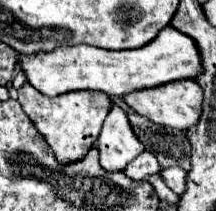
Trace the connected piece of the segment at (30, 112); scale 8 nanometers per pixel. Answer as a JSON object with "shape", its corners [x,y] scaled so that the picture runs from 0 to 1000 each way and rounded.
{"shape":[[[116,393],[88,422],[79,479],[106,507],[106,536],[162,592],[162,611],[208,649],[218,687],[255,725],[264,773],[282,782],[347,773],[412,725],[412,697],[431,697],[431,678],[449,668],[468,592],[514,517],[505,450],[468,431],[338,431],[338,441],[264,450],[236,469],[236,460],[171,441],[134,393]]]}

